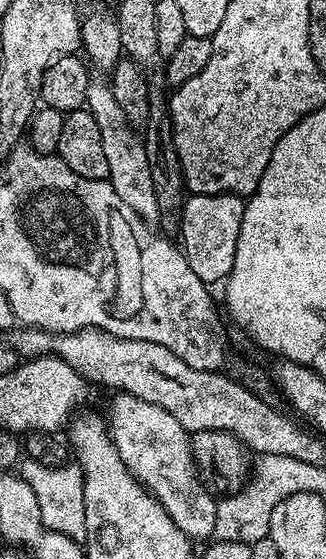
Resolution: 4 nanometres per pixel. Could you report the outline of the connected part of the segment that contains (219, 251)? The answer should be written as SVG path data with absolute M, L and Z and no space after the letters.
M189 194L180 210L178 243L190 269L203 283L223 284L234 269L234 253L238 253L238 233L242 233L245 200L238 195Z

